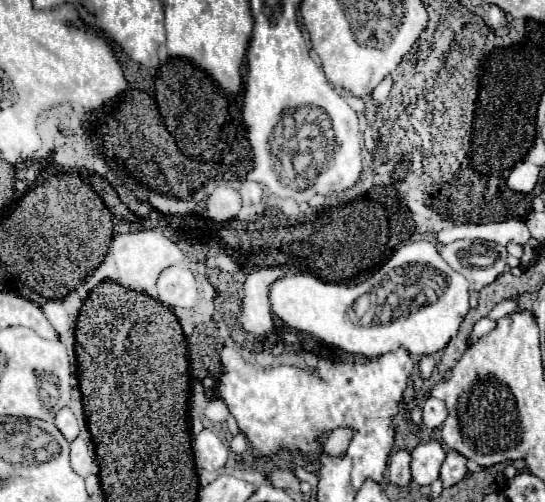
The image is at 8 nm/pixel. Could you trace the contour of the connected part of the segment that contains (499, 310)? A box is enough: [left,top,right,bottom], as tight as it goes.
[489,299,523,319]

